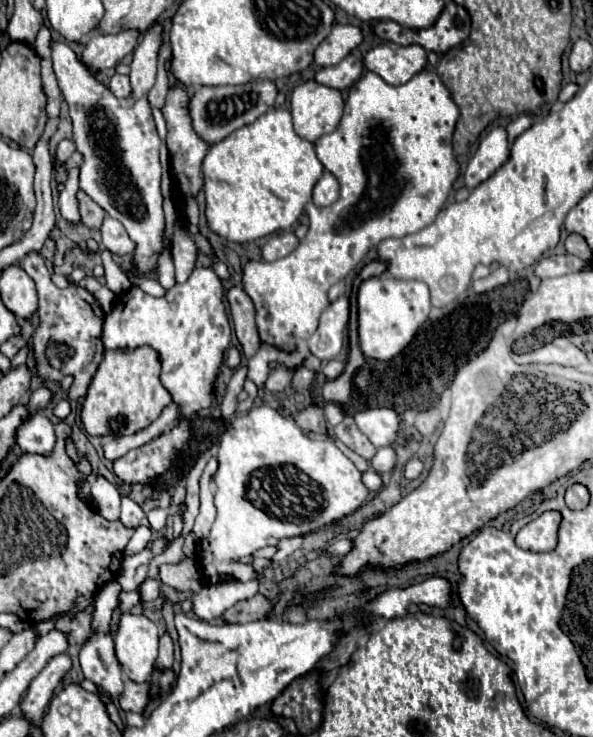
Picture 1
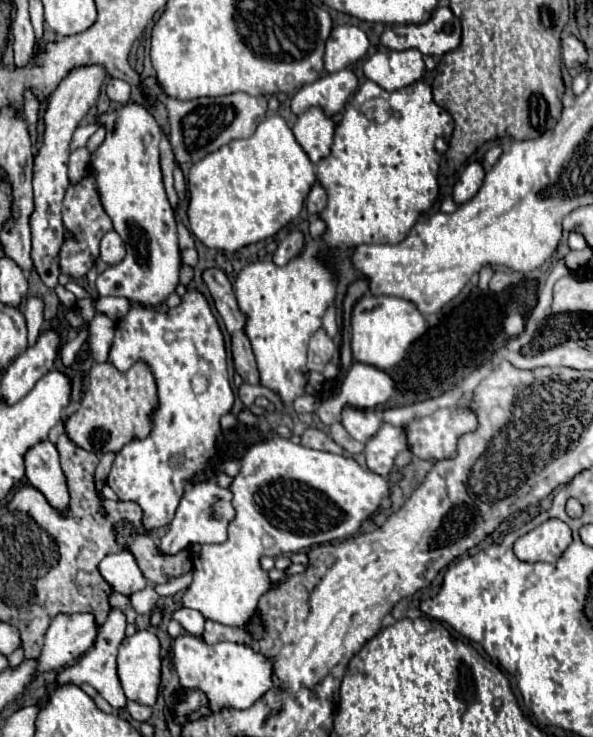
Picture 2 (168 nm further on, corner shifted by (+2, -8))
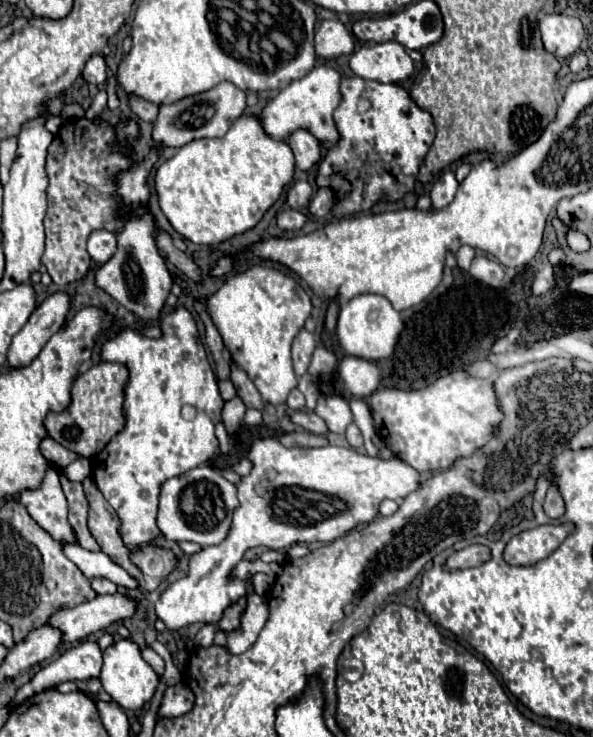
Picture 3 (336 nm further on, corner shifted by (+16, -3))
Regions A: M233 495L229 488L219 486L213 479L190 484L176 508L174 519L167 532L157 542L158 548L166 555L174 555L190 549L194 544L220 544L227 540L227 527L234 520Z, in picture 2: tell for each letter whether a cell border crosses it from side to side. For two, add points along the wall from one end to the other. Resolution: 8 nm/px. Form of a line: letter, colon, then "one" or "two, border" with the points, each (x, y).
A: one

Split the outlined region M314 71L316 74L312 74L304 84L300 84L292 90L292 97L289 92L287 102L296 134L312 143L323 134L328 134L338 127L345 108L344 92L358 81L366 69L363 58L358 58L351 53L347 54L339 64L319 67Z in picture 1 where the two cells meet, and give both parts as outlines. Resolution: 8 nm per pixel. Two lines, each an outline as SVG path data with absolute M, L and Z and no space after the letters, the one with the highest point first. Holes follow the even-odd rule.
M351 53L347 54L339 64L319 67L314 71L316 74L312 74L311 78L316 80L318 84L346 92L358 81L366 69L363 58L358 58Z
M308 77L304 84L300 84L300 86L296 86L292 90L292 97L290 92L288 96L287 106L291 111L293 128L296 134L314 143L323 134L328 134L335 130L340 123L340 119L342 119L345 99L346 96L341 90L318 84L316 80Z

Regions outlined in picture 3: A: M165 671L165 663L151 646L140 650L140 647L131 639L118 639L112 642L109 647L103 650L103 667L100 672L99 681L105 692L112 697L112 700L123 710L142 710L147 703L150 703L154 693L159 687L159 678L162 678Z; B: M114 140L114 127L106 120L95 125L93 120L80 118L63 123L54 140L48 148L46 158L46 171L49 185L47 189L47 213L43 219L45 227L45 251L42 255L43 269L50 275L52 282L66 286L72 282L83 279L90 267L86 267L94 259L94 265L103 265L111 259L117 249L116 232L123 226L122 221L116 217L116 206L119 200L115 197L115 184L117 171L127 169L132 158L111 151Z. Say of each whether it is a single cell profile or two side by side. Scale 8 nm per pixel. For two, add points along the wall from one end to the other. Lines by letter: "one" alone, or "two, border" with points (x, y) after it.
A: two, border (141, 650), (141, 656), (159, 677)
B: two, border (114, 234), (105, 228), (94, 230), (86, 239), (88, 259)

